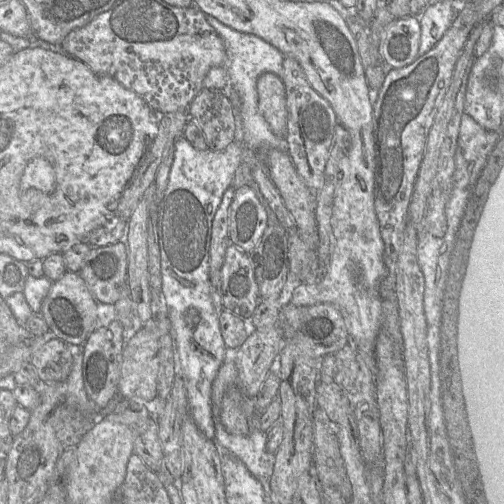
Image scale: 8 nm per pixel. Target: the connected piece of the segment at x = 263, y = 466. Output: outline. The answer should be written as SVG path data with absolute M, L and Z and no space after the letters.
M211 401L212 418L215 426L214 442L222 446L230 454L239 459L256 477L267 492L270 492L269 481L275 463L275 453L266 449L267 432L252 426L246 435L230 434L220 420L221 404L219 404L219 421L215 421L213 401Z

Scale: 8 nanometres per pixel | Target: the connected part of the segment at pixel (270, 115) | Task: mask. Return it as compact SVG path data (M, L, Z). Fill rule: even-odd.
M271 72L261 74L256 83L258 109L275 135L286 138L288 111L286 90L281 78Z

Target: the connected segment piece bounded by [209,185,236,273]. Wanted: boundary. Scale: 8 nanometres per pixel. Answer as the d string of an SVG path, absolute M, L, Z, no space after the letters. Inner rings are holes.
M231 185L223 194L212 223L210 239L210 273L220 270L226 255L226 249L230 242L229 236L229 207L233 201L236 189Z

